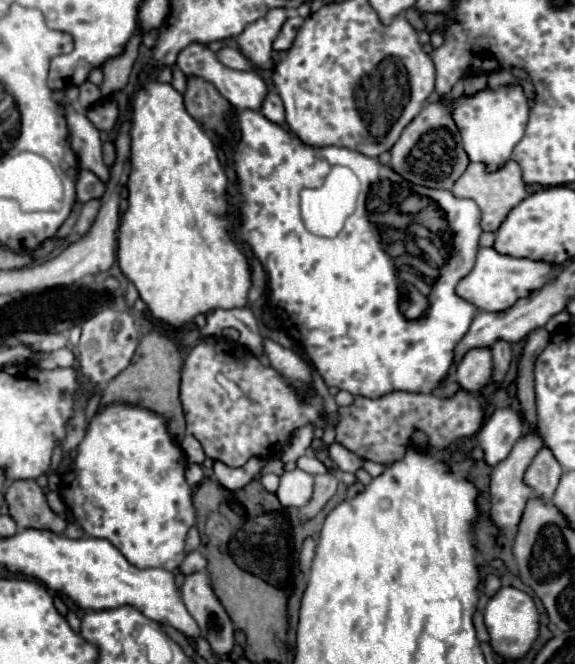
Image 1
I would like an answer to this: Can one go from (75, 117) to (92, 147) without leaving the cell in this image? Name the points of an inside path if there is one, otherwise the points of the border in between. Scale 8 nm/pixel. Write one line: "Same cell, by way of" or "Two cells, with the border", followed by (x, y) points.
Same cell, by way of (86, 132)

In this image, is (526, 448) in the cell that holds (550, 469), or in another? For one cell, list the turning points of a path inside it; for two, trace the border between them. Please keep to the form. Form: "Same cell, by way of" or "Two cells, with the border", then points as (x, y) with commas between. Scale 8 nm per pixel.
Two cells, with the border (535, 495), (534, 489), (530, 488), (529, 484), (526, 484), (525, 473), (528, 471), (530, 464), (533, 463), (534, 458), (545, 447)

